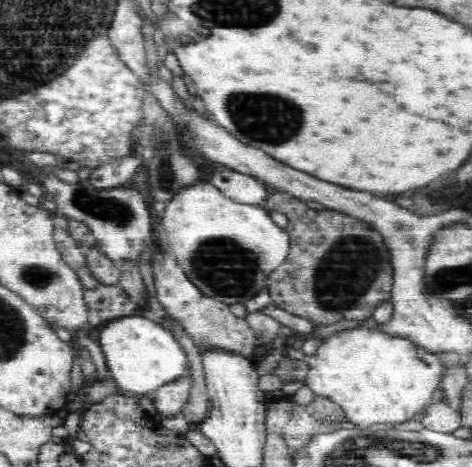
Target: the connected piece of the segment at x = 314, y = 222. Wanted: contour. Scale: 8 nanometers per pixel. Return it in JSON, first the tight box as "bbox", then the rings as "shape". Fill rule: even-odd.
{"bbox":[261,191,392,326],"shape":[[[283,191],[271,192],[261,204],[267,210],[277,210],[287,216],[287,231],[291,235],[291,248],[287,258],[268,276],[266,287],[273,304],[285,312],[307,318],[318,326],[327,326],[340,320],[369,318],[377,305],[390,296],[392,266],[381,235],[370,226],[327,209],[318,211],[307,203]]]}

